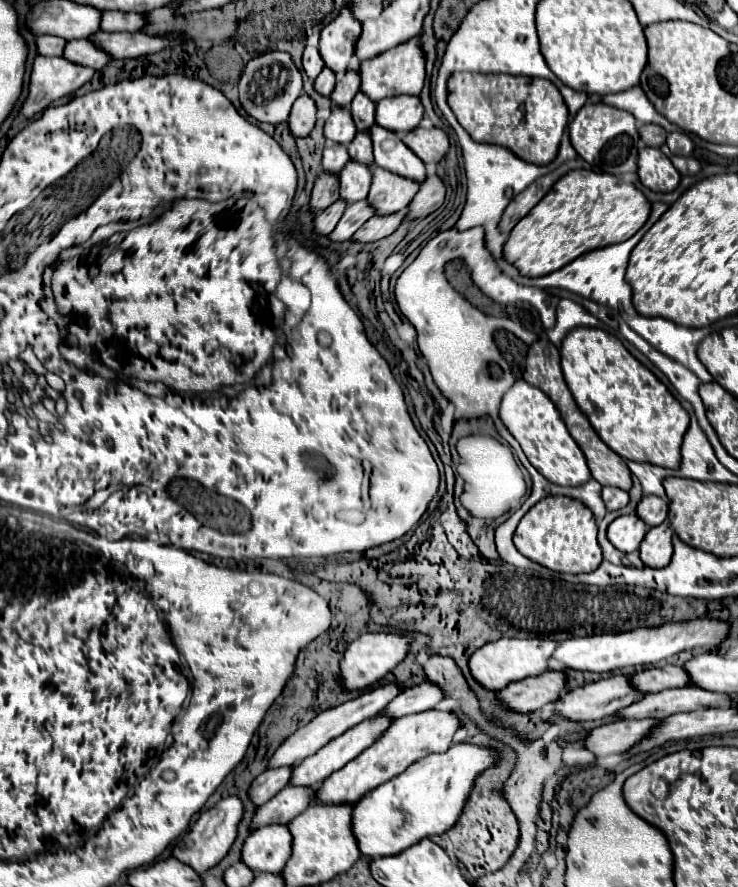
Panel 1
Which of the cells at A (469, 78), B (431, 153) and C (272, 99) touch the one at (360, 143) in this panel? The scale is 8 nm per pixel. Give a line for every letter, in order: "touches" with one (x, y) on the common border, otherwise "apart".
A: apart
B: apart
C: apart

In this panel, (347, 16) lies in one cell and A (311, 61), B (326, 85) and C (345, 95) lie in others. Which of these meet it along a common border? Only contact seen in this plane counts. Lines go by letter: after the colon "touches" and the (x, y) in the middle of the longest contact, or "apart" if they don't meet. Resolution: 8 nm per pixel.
A: touches (320, 55)
B: touches (332, 69)
C: touches (346, 70)

